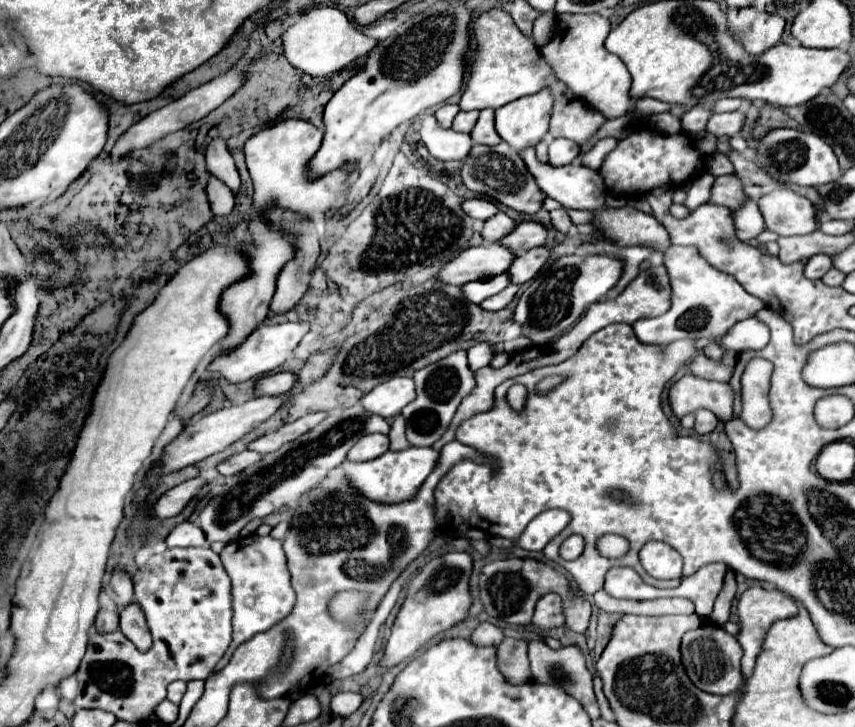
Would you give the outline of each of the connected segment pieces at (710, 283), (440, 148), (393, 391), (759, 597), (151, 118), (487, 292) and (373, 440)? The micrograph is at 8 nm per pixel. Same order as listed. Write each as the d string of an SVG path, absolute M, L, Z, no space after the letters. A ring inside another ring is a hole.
M671 245L664 253L664 266L668 268L668 274L670 274L672 306L670 306L670 310L668 310L664 316L638 320L638 322L632 326L634 332L638 330L638 340L640 340L642 344L666 346L666 344L670 344L670 342L674 342L674 340L680 340L680 338L714 338L714 340L718 342L738 320L756 316L756 312L766 306L760 298L748 294L748 292L736 282L734 276L724 274L724 272L712 268L712 266L700 256L698 248Z
M434 116L422 120L420 134L428 152L438 160L464 160L466 152L472 148L472 138L468 134L454 132L452 128L444 130Z
M392 378L370 390L362 398L362 406L372 414L390 418L390 416L398 416L402 408L414 400L414 396L416 394L414 394L412 378Z
M752 586L752 588L748 588L748 590L742 594L742 598L740 598L740 602L738 602L738 618L740 618L738 642L740 642L742 648L744 648L744 656L742 656L742 676L748 678L748 676L752 674L768 626L772 626L772 624L774 624L776 620L780 620L780 618L792 616L794 612L798 612L796 602L794 602L788 594L784 594L784 592L780 592L780 590L764 590L764 588L760 588L760 586Z
M234 66L234 68L230 68L224 76L214 78L214 80L210 80L210 82L206 82L206 84L202 84L202 86L190 90L190 92L186 92L182 98L178 98L178 100L166 104L164 108L160 108L160 110L148 114L148 116L142 118L140 122L132 124L132 126L118 138L118 142L116 142L114 150L112 150L112 156L114 156L114 158L126 156L126 152L132 152L134 148L146 148L146 146L150 146L154 140L158 140L158 138L162 138L162 136L168 136L170 132L182 130L182 128L190 126L192 122L202 120L208 112L212 112L214 108L218 108L232 92L236 92L236 90L244 84L244 80L246 80L246 78L244 78L244 70L240 70L240 68Z
M500 274L500 276L494 276L490 280L470 282L470 284L462 286L462 292L464 292L466 300L472 300L474 304L480 304L482 300L502 292L506 286L510 286L510 276L508 274Z
M366 434L348 452L348 460L354 460L354 462L374 460L374 458L382 456L388 448L390 448L390 438L386 434Z

